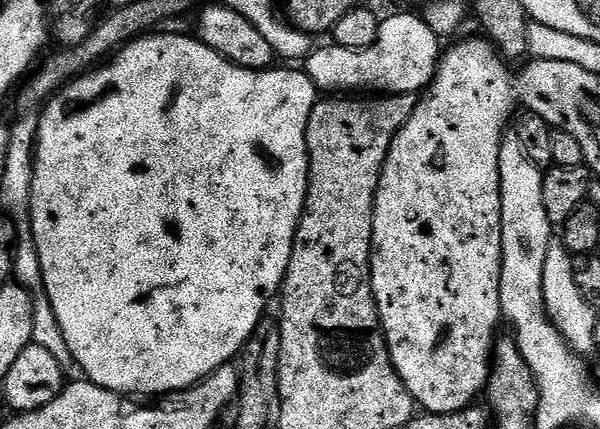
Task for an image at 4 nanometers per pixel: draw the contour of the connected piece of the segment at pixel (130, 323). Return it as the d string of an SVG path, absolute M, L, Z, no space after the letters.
M147 33L127 43L121 51L117 52L105 65L99 65L76 79L71 79L57 95L53 96L41 108L38 121L38 141L36 144L36 158L34 160L34 180L32 181L32 197L30 198L30 220L34 230L36 249L40 257L42 280L48 293L48 301L52 305L52 313L56 313L56 321L64 333L64 341L72 353L74 363L86 370L85 378L89 382L100 385L109 391L118 391L122 395L168 395L171 391L182 391L194 383L206 379L216 369L227 366L230 359L239 354L245 347L256 325L267 314L266 306L270 298L279 294L282 280L286 277L288 261L292 257L292 245L298 232L298 223L302 220L302 211L306 208L306 190L310 180L310 155L306 152L306 126L310 120L312 98L312 84L305 73L287 75L279 69L253 71L247 67L238 67L229 63L223 55L216 53L197 37L187 35L161 35Z

